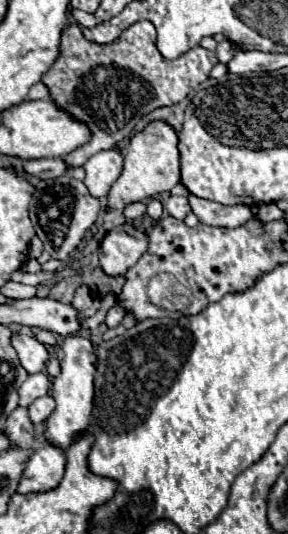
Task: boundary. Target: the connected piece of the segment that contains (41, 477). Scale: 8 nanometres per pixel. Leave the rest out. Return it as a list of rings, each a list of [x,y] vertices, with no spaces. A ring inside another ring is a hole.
[[[45,443],[43,447],[35,449],[33,455],[29,457],[17,491],[31,493],[55,489],[63,479],[63,471],[65,471],[65,453],[57,449],[57,445]]]

